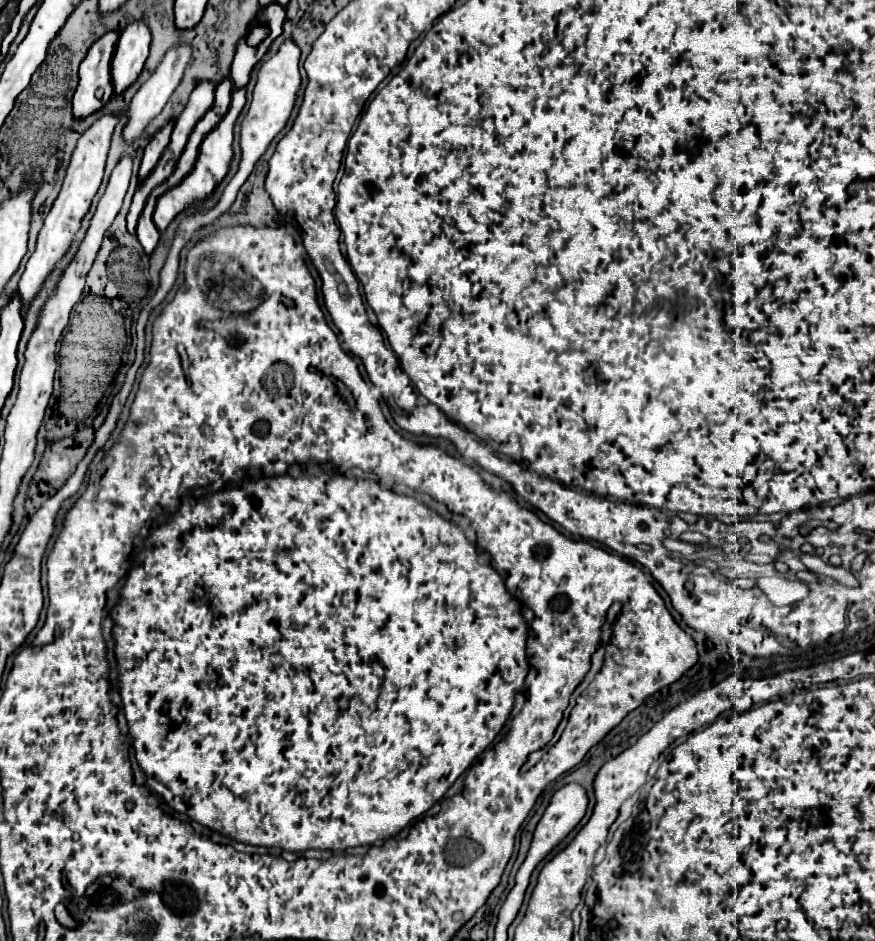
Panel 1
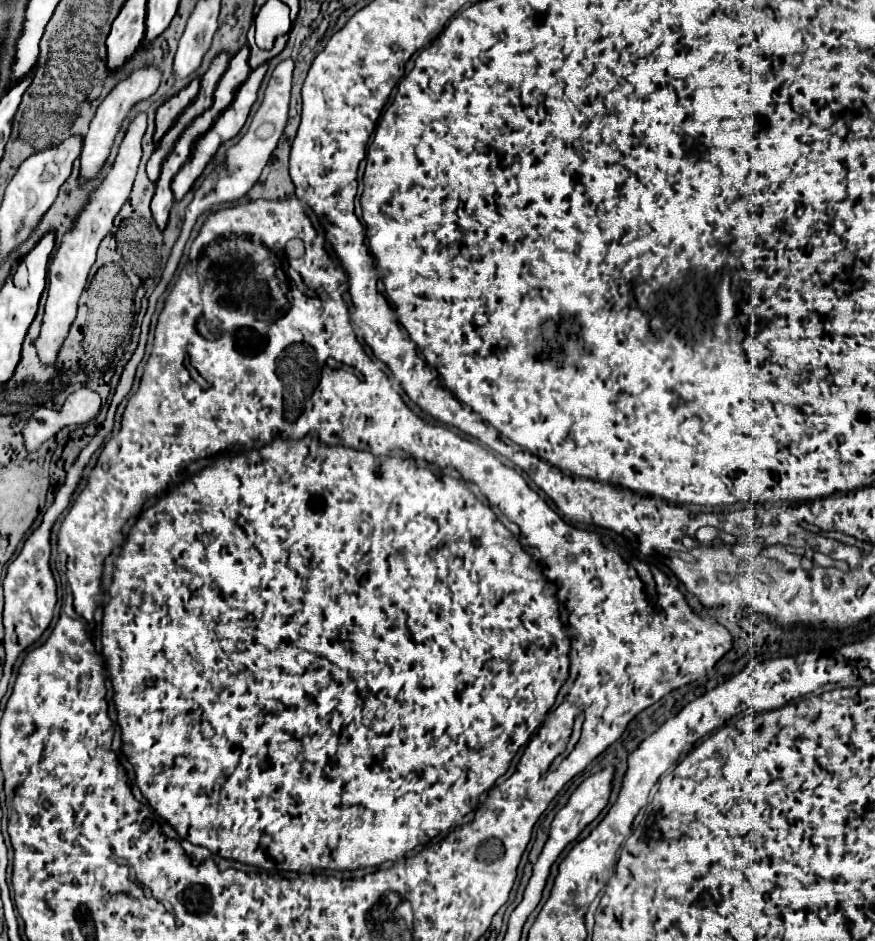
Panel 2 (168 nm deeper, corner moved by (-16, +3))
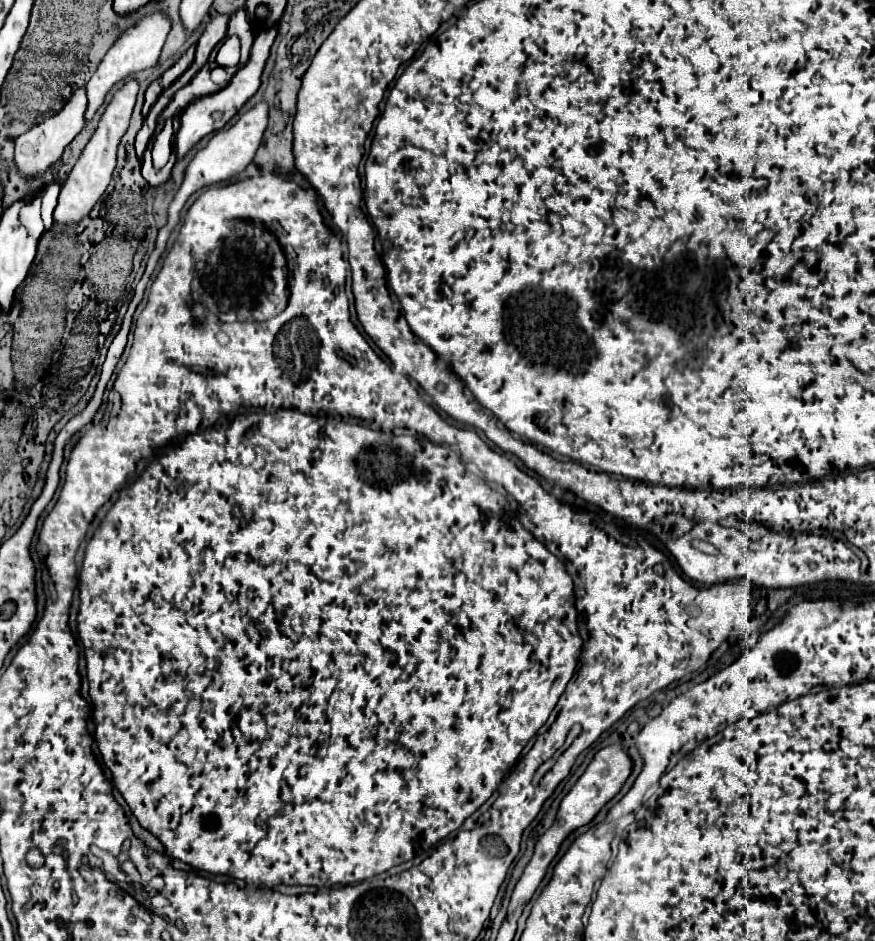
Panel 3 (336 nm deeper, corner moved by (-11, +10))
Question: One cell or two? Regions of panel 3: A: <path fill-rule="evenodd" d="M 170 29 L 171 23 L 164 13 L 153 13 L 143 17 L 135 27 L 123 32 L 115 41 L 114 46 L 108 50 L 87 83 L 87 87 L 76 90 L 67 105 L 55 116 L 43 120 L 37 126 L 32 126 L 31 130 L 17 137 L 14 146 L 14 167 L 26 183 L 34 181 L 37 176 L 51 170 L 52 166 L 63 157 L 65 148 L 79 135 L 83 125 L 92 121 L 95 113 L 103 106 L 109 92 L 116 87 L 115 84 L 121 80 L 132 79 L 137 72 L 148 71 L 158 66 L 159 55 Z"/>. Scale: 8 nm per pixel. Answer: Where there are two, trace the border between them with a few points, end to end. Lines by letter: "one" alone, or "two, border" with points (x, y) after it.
A: two, border (86, 87), (85, 97), (87, 103), (83, 115), (86, 121)

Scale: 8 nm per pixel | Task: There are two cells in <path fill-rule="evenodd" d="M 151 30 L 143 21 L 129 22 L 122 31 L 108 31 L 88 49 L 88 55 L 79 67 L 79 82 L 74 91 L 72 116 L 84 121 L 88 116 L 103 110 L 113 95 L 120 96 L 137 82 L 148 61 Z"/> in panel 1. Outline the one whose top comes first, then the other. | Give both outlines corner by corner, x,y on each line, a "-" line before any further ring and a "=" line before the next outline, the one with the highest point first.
143,21
129,22
119,33
111,60
114,95
120,96
137,82
148,61
151,30
=
108,31
88,49
88,55
79,67
79,82
74,91
72,116
84,121
103,110
114,95
111,78
111,60
119,31

